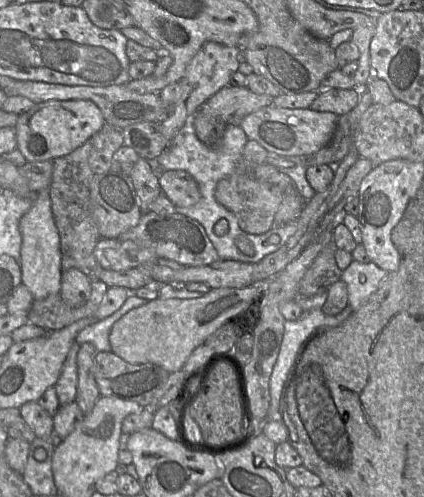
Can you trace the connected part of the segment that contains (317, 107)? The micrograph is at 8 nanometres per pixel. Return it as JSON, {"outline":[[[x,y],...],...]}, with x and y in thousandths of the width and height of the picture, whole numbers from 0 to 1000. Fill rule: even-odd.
{"outline":[[[762,179],[733,207],[731,221],[783,225],[797,233],[821,229],[847,201],[849,179]]]}

